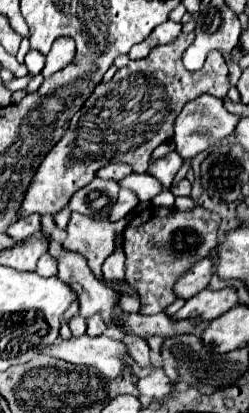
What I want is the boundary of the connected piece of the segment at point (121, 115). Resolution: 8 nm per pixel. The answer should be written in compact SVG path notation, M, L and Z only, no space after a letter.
M181 32L171 44L157 46L149 52L143 60L133 60L129 66L121 68L107 84L99 84L91 98L83 104L83 108L71 118L69 128L65 136L49 150L49 154L43 158L41 166L37 168L37 174L33 176L33 182L29 182L29 190L25 190L25 198L21 202L21 214L17 218L29 216L29 214L57 214L69 204L69 198L81 190L85 184L89 184L95 178L95 172L111 162L123 162L129 164L135 174L145 174L151 152L173 138L173 122L177 114L183 110L187 102L193 98L199 98L201 94L211 94L217 98L225 98L229 90L229 68L225 64L225 58L221 52L211 52L205 60L205 66L197 72L185 70L181 56L187 50L187 46L193 42L193 32L185 34Z

